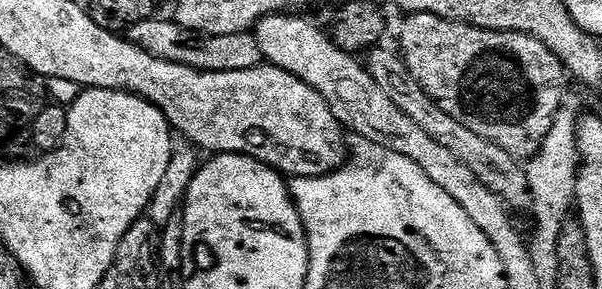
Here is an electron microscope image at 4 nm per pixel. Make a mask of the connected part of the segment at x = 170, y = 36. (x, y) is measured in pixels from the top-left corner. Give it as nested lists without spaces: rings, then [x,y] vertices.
[[[153,17],[146,21],[138,21],[138,25],[134,25],[126,32],[127,39],[134,45],[146,49],[146,53],[154,57],[162,57],[166,61],[174,61],[178,65],[186,65],[190,69],[199,71],[234,73],[242,69],[254,69],[261,66],[262,56],[258,41],[252,31],[207,35],[206,33],[194,33],[178,25],[171,18],[160,18]]]

